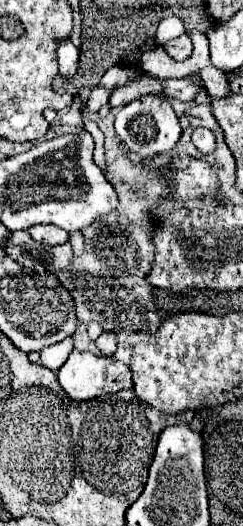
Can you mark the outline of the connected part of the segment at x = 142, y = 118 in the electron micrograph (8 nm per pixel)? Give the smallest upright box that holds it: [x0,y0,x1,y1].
[115,94,181,158]

